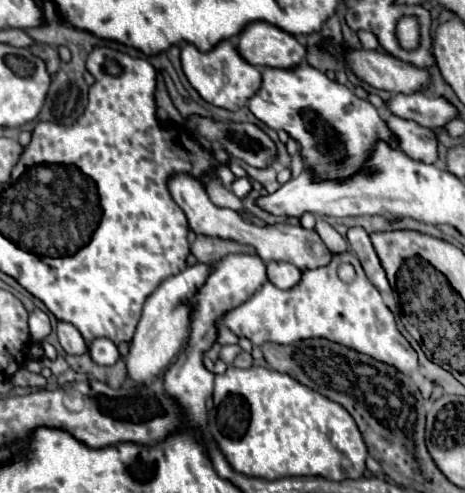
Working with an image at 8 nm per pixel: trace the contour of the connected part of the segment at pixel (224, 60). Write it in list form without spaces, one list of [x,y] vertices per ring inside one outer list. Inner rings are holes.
[[[235,38],[227,40],[229,44],[220,43],[209,52],[201,52],[197,46],[187,44],[181,50],[181,64],[187,80],[191,86],[201,94],[203,100],[207,100],[213,106],[225,108],[225,110],[239,110],[247,104],[247,100],[259,90],[261,86],[261,72],[249,64],[237,50],[237,44],[233,42]]]

